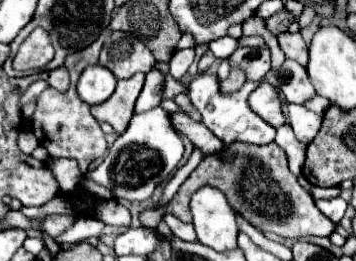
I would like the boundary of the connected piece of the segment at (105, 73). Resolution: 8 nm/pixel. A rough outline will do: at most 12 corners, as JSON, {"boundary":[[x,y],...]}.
{"boundary":[[102,65],[84,69],[78,95],[88,105],[104,103],[116,77]]}

